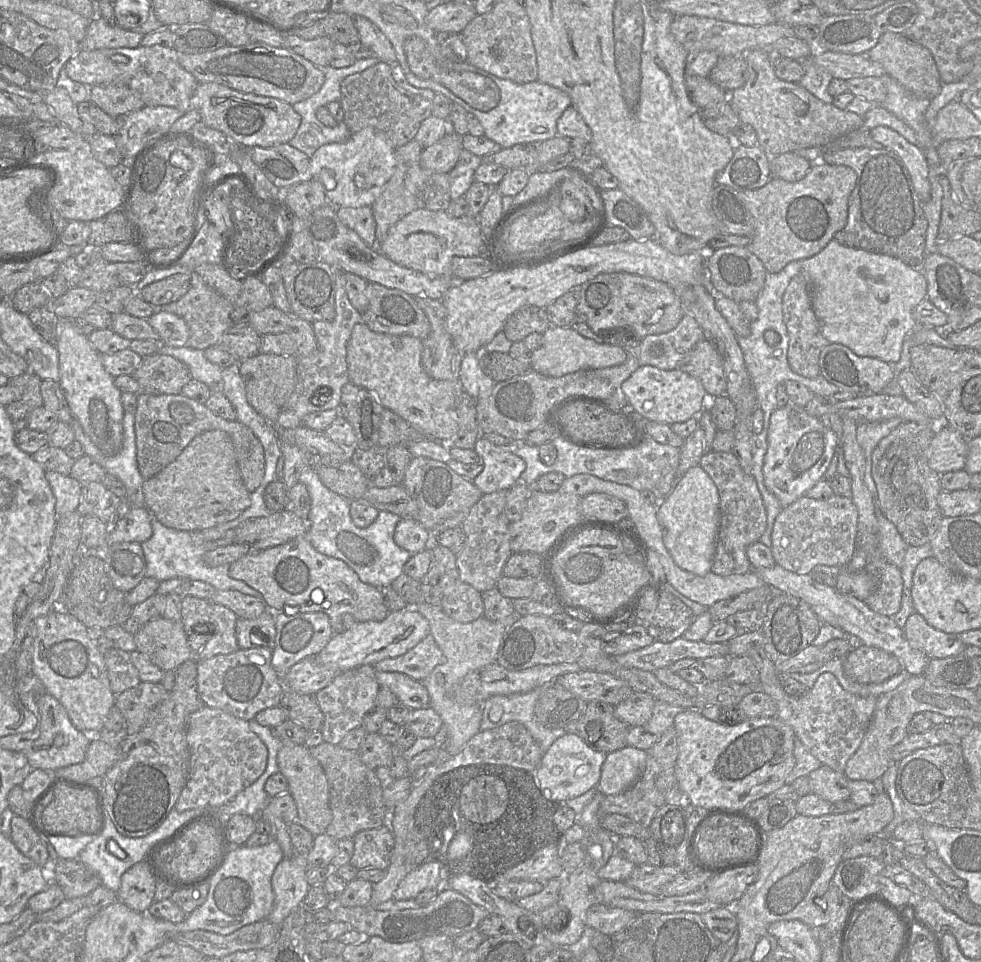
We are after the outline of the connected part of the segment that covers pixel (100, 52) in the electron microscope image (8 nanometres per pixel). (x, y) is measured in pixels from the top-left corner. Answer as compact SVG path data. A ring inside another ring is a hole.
M161 45L138 46L129 48L103 48L96 50L81 49L64 66L64 70L75 82L88 87L95 85L126 86L137 92L145 106L174 107L186 113L190 100L197 88L198 81L179 64L179 54L174 48ZM121 54L128 57L127 64L114 63L111 56Z

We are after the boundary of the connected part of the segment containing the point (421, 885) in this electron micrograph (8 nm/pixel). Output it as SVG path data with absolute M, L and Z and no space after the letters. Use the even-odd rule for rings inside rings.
M429 859L410 869L394 891L393 898L395 900L415 899L420 892L435 889L440 880L448 876L450 875L447 867L443 867L439 861Z

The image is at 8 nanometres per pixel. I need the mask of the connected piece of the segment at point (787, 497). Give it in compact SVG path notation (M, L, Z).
M789 402L773 411L767 443L763 461L764 483L780 505L787 507L823 478L838 447L838 437L819 418Z

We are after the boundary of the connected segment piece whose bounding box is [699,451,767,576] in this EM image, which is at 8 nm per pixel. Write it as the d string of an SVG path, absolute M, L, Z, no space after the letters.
M707 452L699 465L714 482L719 495L720 525L711 572L719 576L745 574L752 570L746 549L759 541L767 526L766 509L756 481L742 470L733 452Z

